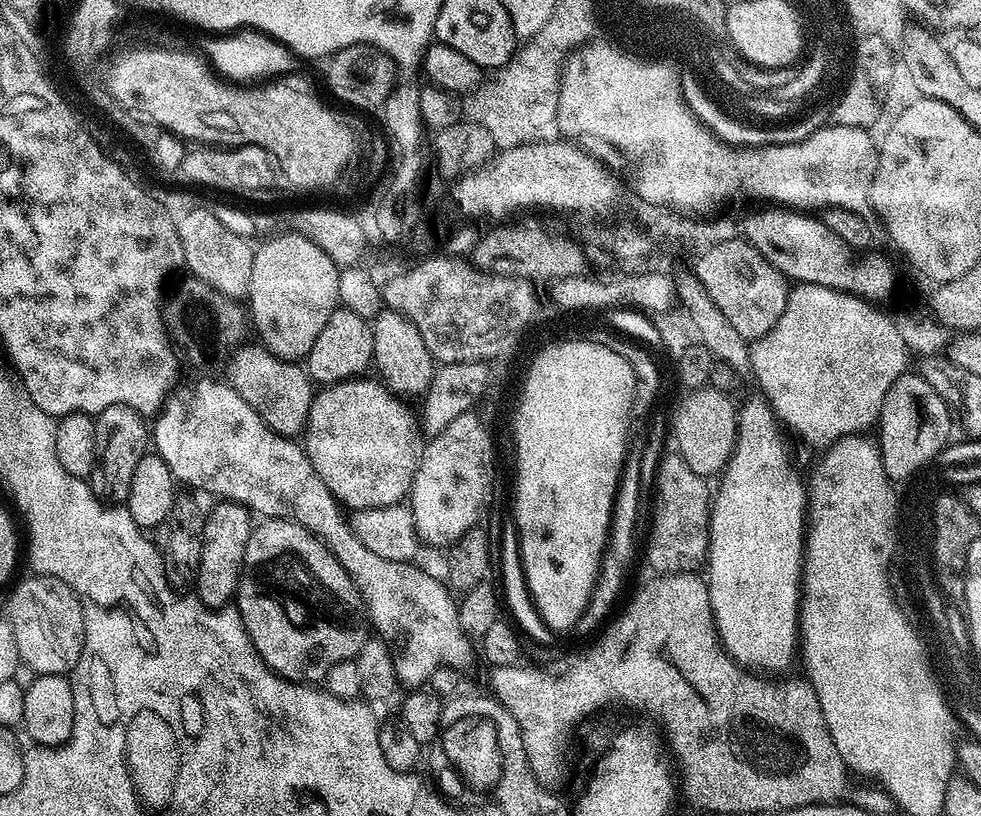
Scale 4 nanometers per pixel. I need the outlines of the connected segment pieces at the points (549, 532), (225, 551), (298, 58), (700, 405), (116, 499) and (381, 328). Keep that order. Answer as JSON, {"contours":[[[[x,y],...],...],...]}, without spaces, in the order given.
{"contours":[[[[587,344],[542,350],[531,370],[519,413],[520,482],[514,489],[514,523],[520,537],[520,563],[524,566],[528,595],[549,633],[571,633],[575,629],[596,588],[604,549],[608,547],[608,527],[612,525],[616,487],[624,468],[624,453],[628,451],[628,423],[636,386],[628,365],[620,358],[621,354],[613,355]]],[[[220,502],[217,505],[212,513],[210,511],[207,513],[204,522],[202,566],[198,570],[194,589],[200,601],[213,610],[219,610],[233,603],[236,588],[240,584],[240,572],[244,569],[246,542],[254,527],[253,517],[248,509],[240,504]]],[[[252,23],[206,30],[206,34],[202,32],[194,44],[223,79],[241,86],[251,85],[253,82],[268,82],[273,78],[288,78],[291,72],[299,70],[304,60],[298,50],[290,46],[290,42],[285,42],[269,30]]],[[[711,386],[689,391],[688,397],[676,408],[672,416],[672,436],[676,439],[675,451],[686,458],[690,470],[705,478],[716,478],[723,473],[736,445],[738,404],[727,392]]],[[[125,404],[106,406],[106,410],[95,413],[94,419],[96,422],[96,465],[90,477],[92,493],[105,506],[127,505],[134,470],[150,448],[149,425],[145,417]]],[[[387,310],[371,321],[371,326],[374,338],[372,359],[375,371],[380,371],[379,379],[384,387],[404,398],[423,397],[432,384],[434,361],[430,350],[426,350],[426,342],[422,342],[422,334],[418,334],[418,326],[402,314]]]]}

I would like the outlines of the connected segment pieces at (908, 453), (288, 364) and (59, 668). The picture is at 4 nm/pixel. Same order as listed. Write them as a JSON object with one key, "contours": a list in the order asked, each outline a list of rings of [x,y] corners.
{"contours":[[[[905,374],[890,386],[890,394],[886,394],[886,402],[882,402],[882,410],[878,421],[880,440],[878,447],[882,454],[882,466],[886,466],[886,474],[904,476],[917,465],[923,464],[943,443],[947,429],[954,424],[954,412],[947,399],[938,390],[926,383],[922,374]]],[[[249,343],[233,353],[227,363],[227,383],[280,436],[296,438],[307,429],[314,395],[314,381],[307,367],[290,360],[280,360],[267,348]]],[[[29,575],[7,597],[6,614],[15,634],[20,661],[29,664],[37,675],[67,675],[81,660],[85,642],[85,616],[83,601],[68,583],[52,575]]]]}

